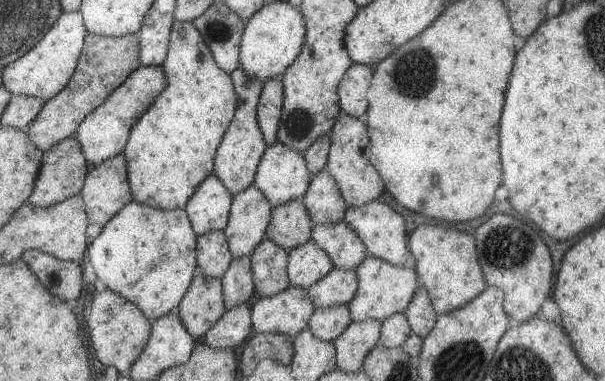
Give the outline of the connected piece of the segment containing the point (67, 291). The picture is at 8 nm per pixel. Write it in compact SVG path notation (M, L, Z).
M35 248L26 249L20 259L51 295L64 302L79 297L83 285L79 262L63 261Z

